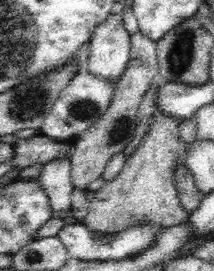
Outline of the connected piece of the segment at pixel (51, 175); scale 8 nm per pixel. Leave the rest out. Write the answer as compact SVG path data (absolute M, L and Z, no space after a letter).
M61 156L45 165L38 177L43 189L49 195L53 217L62 217L71 209L71 191L74 189L71 183L71 172L72 160Z

